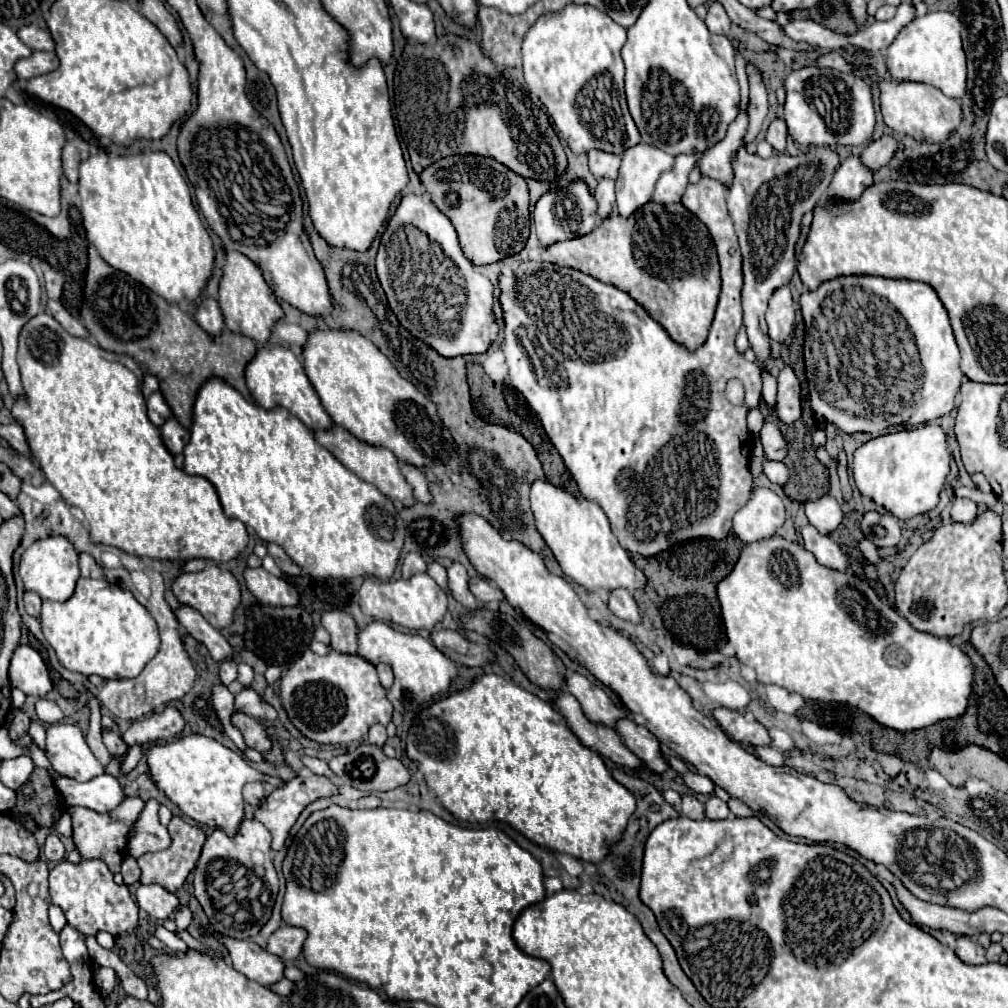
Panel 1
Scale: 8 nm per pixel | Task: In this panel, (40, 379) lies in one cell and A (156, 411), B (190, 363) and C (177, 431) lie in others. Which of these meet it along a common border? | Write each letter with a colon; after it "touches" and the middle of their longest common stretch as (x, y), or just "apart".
A: touches (148, 417)
B: touches (96, 343)
C: touches (164, 443)

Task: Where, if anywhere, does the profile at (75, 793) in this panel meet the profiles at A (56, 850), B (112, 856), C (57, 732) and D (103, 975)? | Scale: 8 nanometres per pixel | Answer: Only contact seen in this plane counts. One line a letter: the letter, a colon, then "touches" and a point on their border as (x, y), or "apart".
A: apart
B: touches (95, 810)
C: touches (82, 780)
D: apart

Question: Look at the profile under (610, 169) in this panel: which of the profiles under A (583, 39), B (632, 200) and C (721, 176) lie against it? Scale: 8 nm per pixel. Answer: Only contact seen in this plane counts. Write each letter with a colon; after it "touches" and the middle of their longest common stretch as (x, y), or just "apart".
A: touches (604, 151)
B: touches (618, 169)
C: apart

